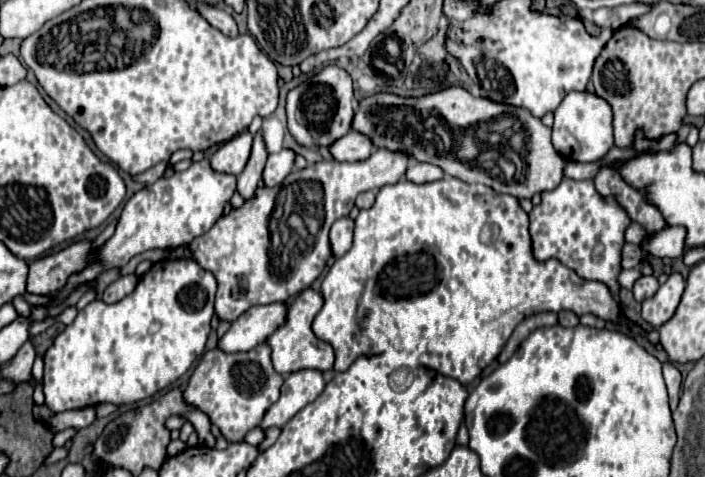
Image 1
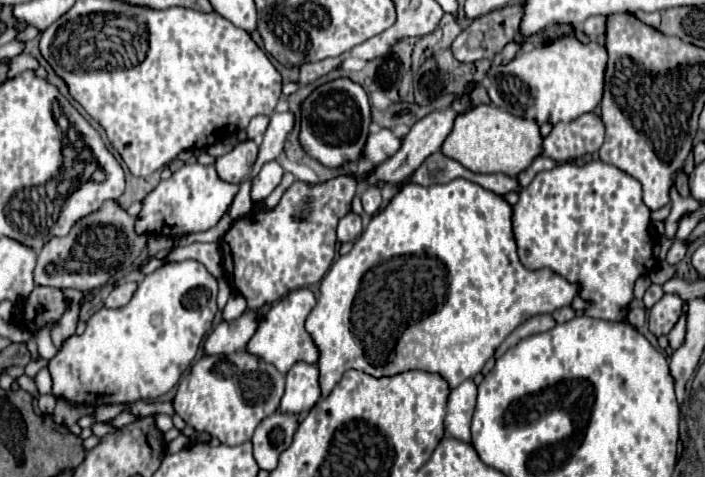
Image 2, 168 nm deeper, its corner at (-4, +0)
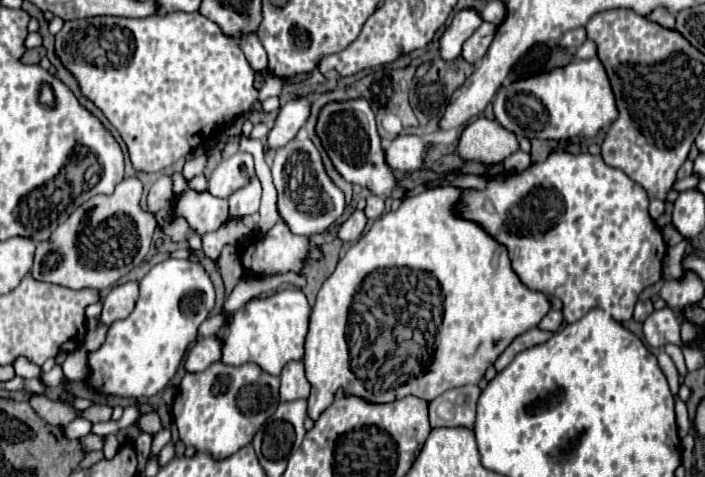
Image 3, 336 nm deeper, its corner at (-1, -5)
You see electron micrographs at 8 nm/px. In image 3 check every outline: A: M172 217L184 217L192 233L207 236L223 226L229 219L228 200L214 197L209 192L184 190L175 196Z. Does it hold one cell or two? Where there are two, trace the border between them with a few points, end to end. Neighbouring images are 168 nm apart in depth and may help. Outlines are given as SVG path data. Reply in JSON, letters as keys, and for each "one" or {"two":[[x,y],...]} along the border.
{"A":"one"}

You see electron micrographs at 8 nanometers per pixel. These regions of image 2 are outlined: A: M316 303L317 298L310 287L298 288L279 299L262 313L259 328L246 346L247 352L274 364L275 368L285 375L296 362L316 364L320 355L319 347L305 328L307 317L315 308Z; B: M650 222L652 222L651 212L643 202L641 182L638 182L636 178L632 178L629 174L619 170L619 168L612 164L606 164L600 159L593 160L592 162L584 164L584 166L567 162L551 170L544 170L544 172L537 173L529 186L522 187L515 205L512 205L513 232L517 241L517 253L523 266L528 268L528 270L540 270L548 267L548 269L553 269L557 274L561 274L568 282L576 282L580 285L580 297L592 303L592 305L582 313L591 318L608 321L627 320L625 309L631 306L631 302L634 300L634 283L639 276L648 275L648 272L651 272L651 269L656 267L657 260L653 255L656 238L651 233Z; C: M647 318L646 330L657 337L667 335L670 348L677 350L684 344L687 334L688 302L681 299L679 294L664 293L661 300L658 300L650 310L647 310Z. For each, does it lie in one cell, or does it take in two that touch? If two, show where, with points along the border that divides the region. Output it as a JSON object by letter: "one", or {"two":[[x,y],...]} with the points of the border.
{"A":"one","B":"one","C":{"two":[[684,301],[679,317],[668,332],[668,335]]}}

